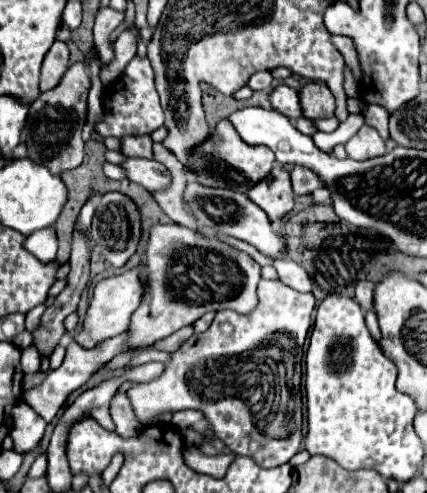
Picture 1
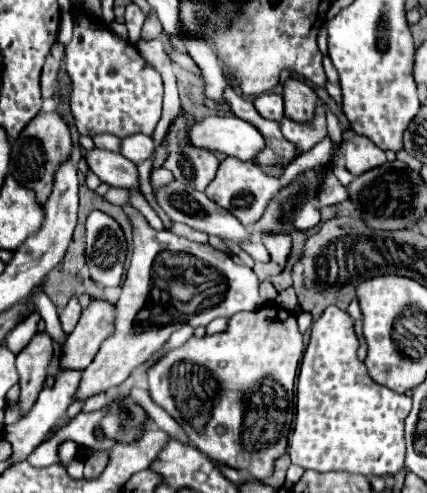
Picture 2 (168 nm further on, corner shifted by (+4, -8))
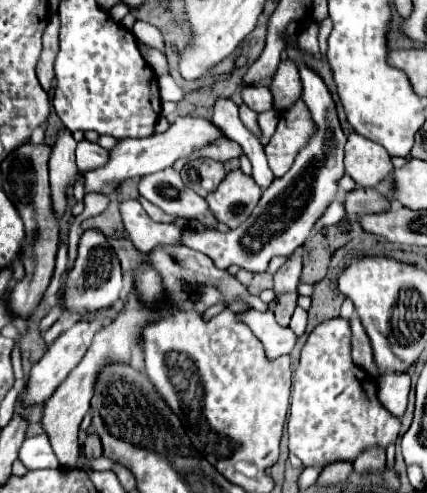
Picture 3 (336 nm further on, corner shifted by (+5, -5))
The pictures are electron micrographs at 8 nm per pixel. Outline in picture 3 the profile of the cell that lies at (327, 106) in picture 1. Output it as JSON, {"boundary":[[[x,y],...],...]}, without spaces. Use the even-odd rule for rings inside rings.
{"boundary":[[[281,61],[273,83],[271,83],[271,93],[273,93],[273,101],[275,101],[275,109],[283,111],[283,109],[291,109],[295,101],[301,99],[301,77],[299,77],[299,69],[293,61]]]}

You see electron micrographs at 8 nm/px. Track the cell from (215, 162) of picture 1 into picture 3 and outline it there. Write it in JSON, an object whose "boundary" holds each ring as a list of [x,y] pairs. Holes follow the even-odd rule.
{"boundary":[[[235,169],[227,173],[221,185],[205,199],[217,221],[229,227],[239,227],[255,209],[261,191],[263,189],[253,181],[251,175],[245,175],[241,169]]]}

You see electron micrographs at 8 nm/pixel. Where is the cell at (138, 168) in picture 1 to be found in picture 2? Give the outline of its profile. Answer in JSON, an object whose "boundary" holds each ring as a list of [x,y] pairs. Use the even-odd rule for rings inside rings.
{"boundary":[[[88,150],[84,156],[88,168],[106,184],[116,188],[134,188],[138,186],[136,164],[126,160],[122,154],[110,150]]]}

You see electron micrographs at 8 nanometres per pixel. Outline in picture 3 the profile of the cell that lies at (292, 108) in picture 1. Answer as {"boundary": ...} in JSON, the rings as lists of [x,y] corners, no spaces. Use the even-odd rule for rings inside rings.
{"boundary":[[[255,85],[255,87],[245,87],[243,89],[243,101],[247,107],[251,107],[253,111],[257,113],[263,113],[263,111],[269,111],[273,109],[273,95],[267,87],[263,85]]]}

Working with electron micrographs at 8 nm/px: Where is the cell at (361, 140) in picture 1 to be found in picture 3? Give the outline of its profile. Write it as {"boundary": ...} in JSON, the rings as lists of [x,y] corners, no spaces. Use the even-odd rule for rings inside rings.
{"boundary":[[[351,133],[345,145],[345,171],[361,187],[375,187],[393,169],[389,153],[375,141]]]}

